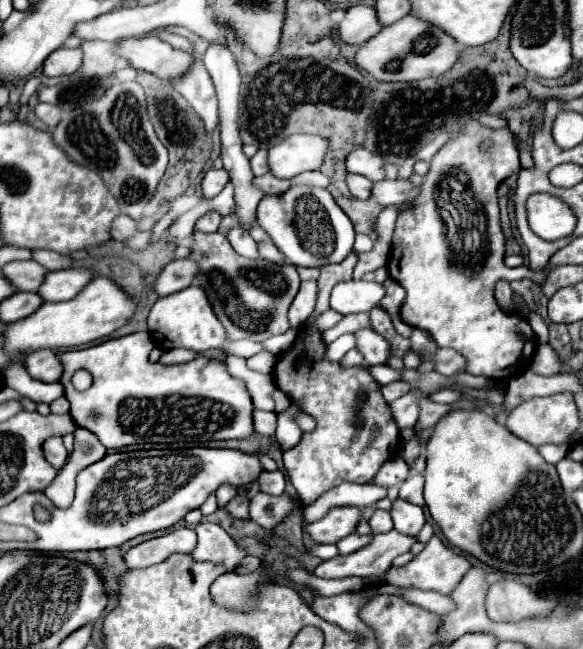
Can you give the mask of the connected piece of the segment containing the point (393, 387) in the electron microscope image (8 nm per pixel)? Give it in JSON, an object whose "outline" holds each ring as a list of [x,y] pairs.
{"outline":[[[390,382],[386,386],[382,386],[382,394],[384,394],[384,400],[390,404],[394,402],[396,398],[404,396],[406,392],[410,392],[410,384],[408,382]]]}

